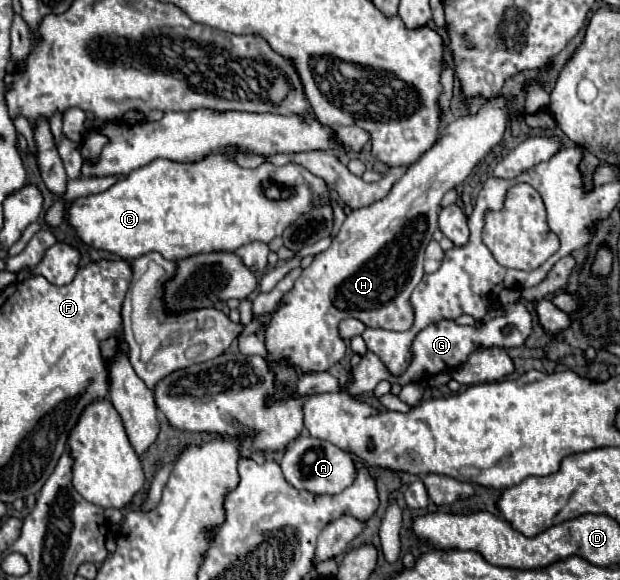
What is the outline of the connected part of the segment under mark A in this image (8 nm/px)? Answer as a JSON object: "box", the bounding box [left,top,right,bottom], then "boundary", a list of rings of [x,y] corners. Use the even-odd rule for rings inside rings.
{"box":[280,435,356,495],"boundary":[[[300,435],[296,441],[290,443],[290,447],[282,457],[280,467],[282,467],[284,479],[294,489],[308,491],[312,495],[336,495],[348,485],[352,485],[352,481],[356,479],[356,463],[350,453],[338,449],[328,441],[322,441],[310,435]]]}

